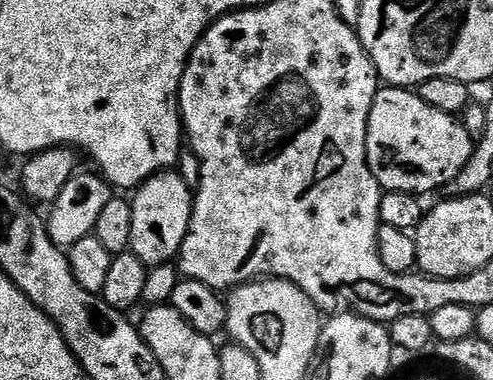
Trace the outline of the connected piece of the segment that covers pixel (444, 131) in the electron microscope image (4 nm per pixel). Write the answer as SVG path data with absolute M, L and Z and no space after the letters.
M381 88L374 96L368 117L366 156L381 191L397 190L417 196L431 190L443 191L470 160L473 145L459 117L430 108L411 89Z

